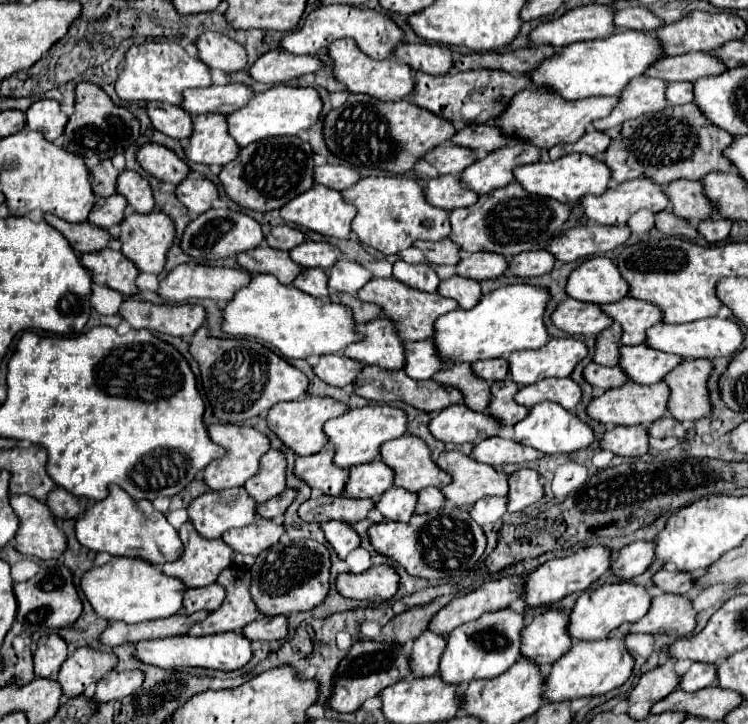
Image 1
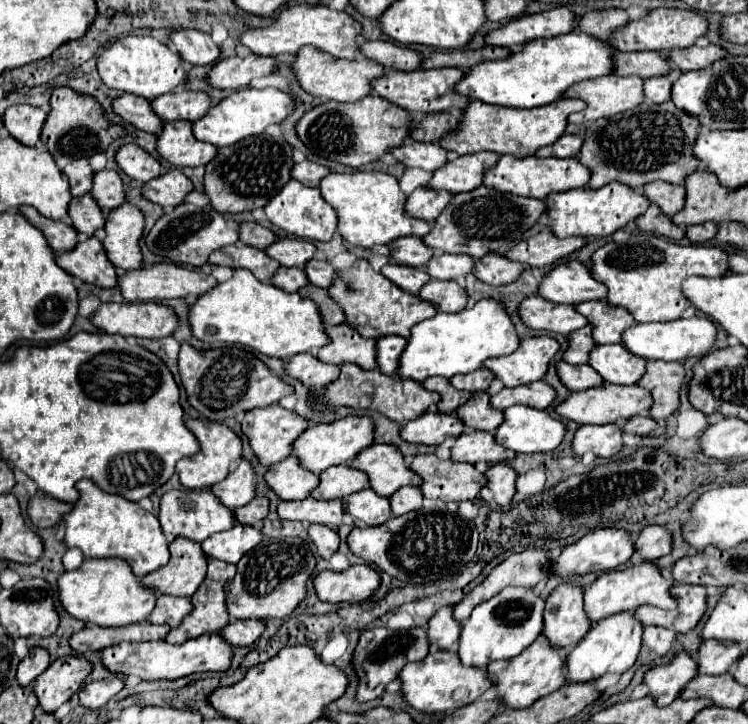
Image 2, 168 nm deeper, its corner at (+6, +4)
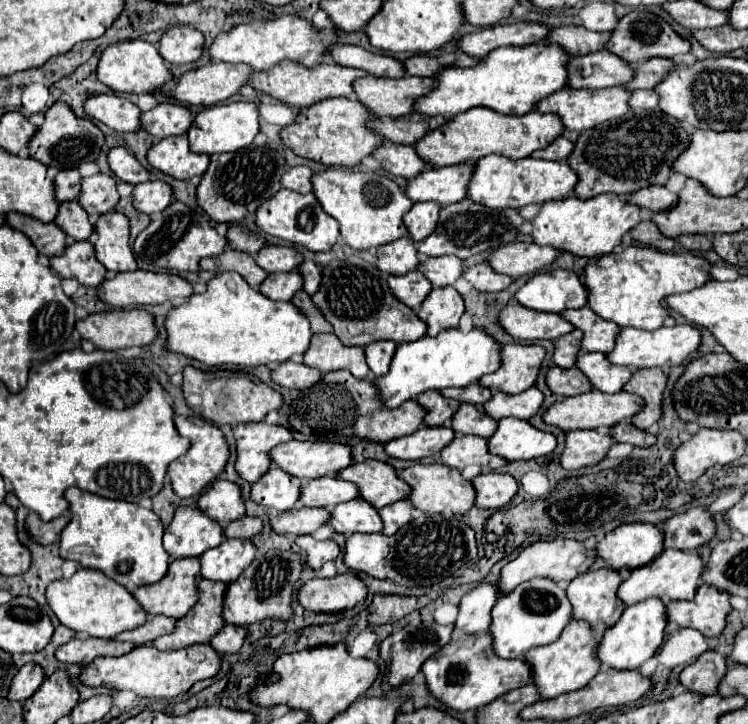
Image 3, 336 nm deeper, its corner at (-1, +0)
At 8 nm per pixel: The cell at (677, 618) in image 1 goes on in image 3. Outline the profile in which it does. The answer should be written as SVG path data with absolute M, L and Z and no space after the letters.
M700 585L692 601L666 603L666 617L680 627L698 629L704 637L718 637L726 625L730 609L728 593L712 585Z

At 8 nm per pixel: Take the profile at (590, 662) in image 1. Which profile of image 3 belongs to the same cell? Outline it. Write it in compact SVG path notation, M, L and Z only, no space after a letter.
M646 599L636 605L626 607L622 617L616 625L612 625L596 647L596 659L606 669L638 669L644 661L648 661L656 649L664 641L664 627L666 627L666 607L660 599Z

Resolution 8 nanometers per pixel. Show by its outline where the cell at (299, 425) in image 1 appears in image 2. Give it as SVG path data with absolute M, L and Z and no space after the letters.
M269 405L263 409L253 409L249 411L243 421L241 421L241 431L249 439L249 445L253 449L253 455L257 457L259 465L273 465L283 461L285 457L291 455L291 441L299 437L307 429L307 421L287 409L281 409L279 405Z

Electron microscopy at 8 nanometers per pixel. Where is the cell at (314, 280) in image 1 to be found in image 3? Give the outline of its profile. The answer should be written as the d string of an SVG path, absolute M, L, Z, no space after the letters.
M296 271L272 273L262 283L260 291L274 301L290 301L294 293L302 291L302 273L296 273Z

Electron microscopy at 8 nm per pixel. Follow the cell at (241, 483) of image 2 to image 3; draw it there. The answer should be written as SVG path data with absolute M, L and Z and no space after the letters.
M224 479L214 481L210 491L202 493L202 497L198 499L198 507L222 525L226 525L226 521L234 521L246 515L240 485Z

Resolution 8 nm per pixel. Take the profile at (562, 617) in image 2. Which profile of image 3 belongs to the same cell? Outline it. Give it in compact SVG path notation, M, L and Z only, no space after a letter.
M614 569L588 571L588 573L582 573L580 577L572 579L566 589L568 601L572 605L572 619L586 621L590 625L590 629L594 631L594 635L602 635L608 627L612 627L620 619L622 611L626 609L626 605L622 605L616 597L616 589L620 583L622 583L622 577Z

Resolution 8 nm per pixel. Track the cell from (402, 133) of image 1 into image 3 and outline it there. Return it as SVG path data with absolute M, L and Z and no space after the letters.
M324 99L310 105L296 123L284 127L280 137L300 157L334 167L356 167L364 157L370 157L378 145L384 143L378 133L370 133L370 129L366 129L366 121L372 117L372 113L362 109L358 99Z

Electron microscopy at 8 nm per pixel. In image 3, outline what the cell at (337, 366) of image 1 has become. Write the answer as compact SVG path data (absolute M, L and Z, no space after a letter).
M290 359L272 371L272 379L278 385L288 387L288 389L306 389L306 387L318 383L322 379L322 373L318 369L308 367L302 361Z

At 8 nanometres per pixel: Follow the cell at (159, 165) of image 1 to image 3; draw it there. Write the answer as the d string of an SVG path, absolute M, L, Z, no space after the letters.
M114 147L108 153L108 163L112 167L112 171L116 173L116 177L120 177L126 183L138 185L150 179L150 171L146 167L140 165L140 161L134 157L134 153L130 153L126 147Z

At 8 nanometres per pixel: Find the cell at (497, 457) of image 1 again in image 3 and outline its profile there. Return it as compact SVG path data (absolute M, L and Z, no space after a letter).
M456 435L454 441L442 449L442 459L448 467L454 469L464 469L466 465L500 469L508 463L498 455L490 455L486 449L486 439L476 435Z

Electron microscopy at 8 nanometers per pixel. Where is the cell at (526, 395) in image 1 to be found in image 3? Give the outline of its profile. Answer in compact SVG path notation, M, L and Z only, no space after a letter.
M530 387L518 395L494 391L492 399L488 403L484 403L484 411L496 421L500 421L504 417L530 419L538 413L542 403L544 403L544 395L536 387Z

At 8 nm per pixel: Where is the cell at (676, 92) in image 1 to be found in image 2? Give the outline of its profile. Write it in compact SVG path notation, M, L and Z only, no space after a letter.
M661 75L661 77L649 77L645 83L643 83L643 93L649 101L653 103L663 103L671 97L671 83L673 79L667 77L667 75Z

